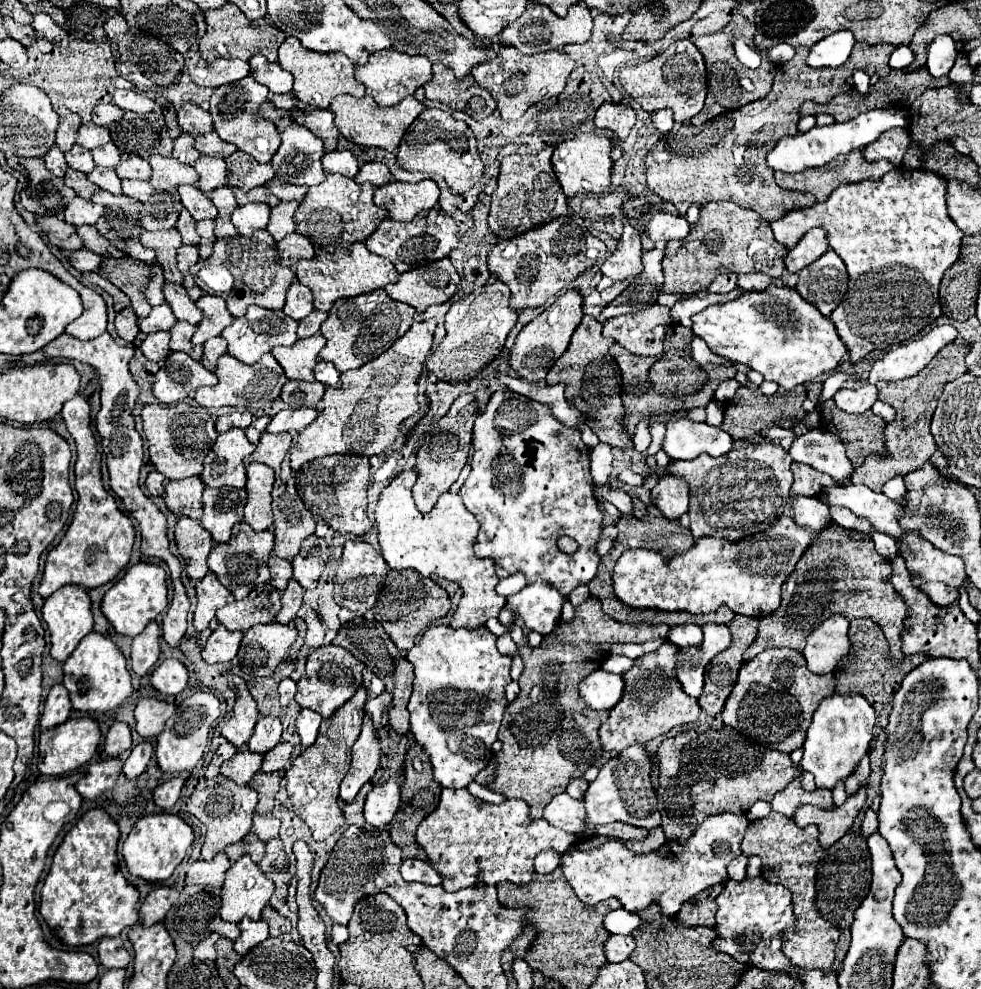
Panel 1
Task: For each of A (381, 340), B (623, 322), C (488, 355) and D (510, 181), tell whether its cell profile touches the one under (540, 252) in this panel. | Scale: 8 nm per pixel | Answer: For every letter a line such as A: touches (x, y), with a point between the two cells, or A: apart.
A: apart
B: apart
C: touches (510, 293)
D: touches (535, 227)

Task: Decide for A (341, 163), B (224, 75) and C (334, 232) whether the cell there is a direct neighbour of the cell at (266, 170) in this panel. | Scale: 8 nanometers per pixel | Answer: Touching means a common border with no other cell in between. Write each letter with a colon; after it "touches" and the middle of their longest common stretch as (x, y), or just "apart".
A: apart
B: apart
C: apart

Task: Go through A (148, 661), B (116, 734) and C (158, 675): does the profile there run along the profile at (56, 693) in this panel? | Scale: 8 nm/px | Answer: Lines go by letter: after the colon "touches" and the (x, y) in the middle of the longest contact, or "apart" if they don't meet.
A: apart
B: apart
C: apart

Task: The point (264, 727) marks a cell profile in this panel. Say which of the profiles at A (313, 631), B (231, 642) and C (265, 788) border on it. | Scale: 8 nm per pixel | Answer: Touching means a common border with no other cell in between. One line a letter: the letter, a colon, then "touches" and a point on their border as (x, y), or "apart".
A: apart
B: apart
C: apart

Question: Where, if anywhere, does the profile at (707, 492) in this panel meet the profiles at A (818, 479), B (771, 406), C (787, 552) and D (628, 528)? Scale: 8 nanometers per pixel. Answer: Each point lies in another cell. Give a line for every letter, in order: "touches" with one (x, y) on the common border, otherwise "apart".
A: touches (792, 481)
B: touches (756, 442)
C: touches (742, 538)
D: touches (691, 534)

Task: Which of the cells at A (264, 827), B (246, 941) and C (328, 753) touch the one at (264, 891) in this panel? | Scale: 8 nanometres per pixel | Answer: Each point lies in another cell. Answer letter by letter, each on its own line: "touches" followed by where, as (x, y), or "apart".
A: apart
B: touches (249, 918)
C: apart

